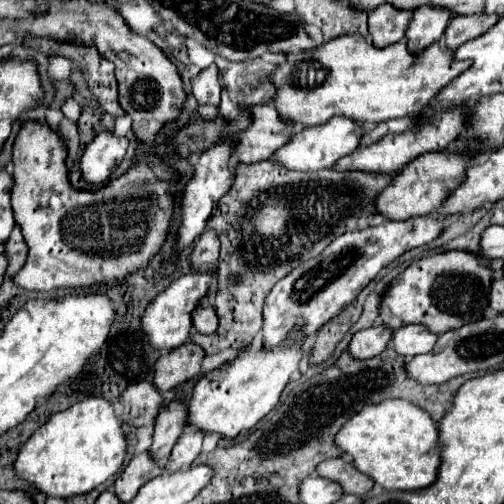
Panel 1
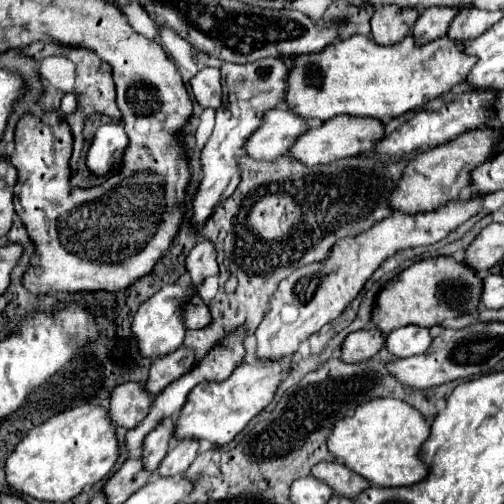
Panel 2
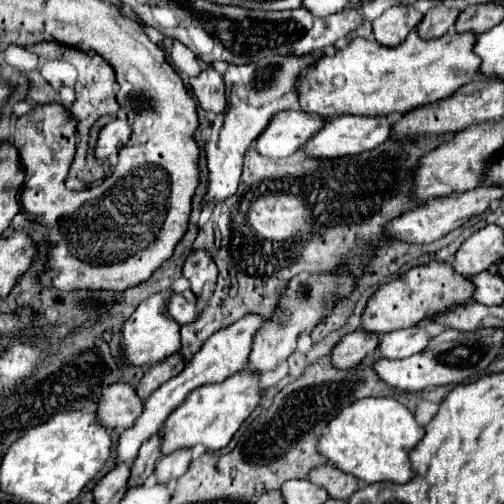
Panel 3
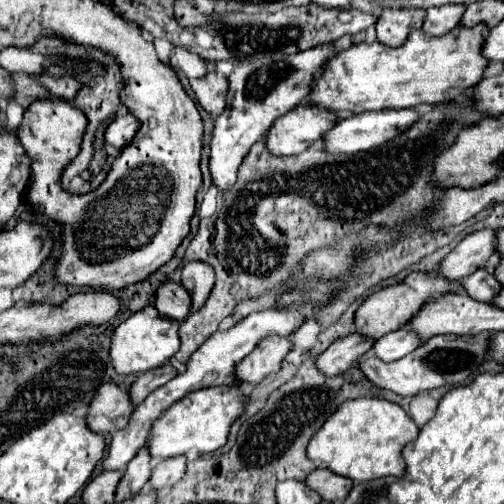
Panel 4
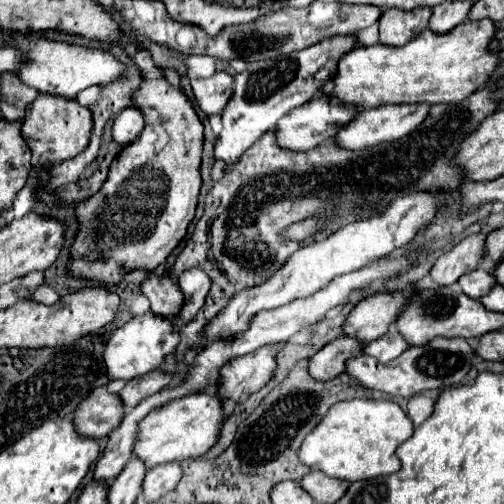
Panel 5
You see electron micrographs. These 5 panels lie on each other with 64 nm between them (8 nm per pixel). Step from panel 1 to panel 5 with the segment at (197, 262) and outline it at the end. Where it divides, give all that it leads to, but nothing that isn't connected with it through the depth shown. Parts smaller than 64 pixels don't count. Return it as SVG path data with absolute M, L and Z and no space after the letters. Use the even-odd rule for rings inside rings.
M192 268L192 270L186 270L186 272L180 274L178 284L180 284L180 290L186 296L186 304L184 304L182 312L178 314L178 318L188 322L204 306L206 294L210 290L210 280L208 280L208 274L202 268Z

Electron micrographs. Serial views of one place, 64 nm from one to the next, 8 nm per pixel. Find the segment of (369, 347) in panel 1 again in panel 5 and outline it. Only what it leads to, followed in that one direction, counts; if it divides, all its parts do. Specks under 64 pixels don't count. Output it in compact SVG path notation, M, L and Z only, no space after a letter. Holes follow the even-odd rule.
M340 336L340 340L332 340L318 354L314 354L310 358L308 370L320 382L332 380L332 378L336 378L338 374L344 372L346 360L360 354L362 348L364 346L358 340L352 340L350 336Z

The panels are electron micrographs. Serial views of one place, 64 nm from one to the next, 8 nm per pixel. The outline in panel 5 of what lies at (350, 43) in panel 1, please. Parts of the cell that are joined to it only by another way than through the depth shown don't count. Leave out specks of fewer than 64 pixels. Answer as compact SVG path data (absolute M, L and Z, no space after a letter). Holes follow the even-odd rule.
M478 20L478 22L462 22L454 30L446 34L434 34L432 30L420 32L420 36L414 36L412 42L404 46L360 46L352 48L348 56L340 58L336 76L332 78L332 90L328 92L330 98L352 106L356 110L360 108L376 108L382 104L448 104L448 102L460 102L468 98L472 92L480 90L490 74L496 70L498 56L488 52L488 44L494 40L496 26L490 20Z

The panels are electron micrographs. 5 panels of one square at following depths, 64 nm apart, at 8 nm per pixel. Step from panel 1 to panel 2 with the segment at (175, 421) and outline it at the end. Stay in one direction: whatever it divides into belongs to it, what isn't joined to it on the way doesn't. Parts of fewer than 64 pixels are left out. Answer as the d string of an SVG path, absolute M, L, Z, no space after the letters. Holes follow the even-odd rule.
M168 416L166 420L162 420L162 422L154 428L152 434L146 436L142 458L144 458L144 466L146 466L148 470L156 470L156 468L160 466L162 458L166 456L166 452L168 452L168 448L170 448L170 442L172 442L172 428L174 428L174 424L176 424L174 418Z

